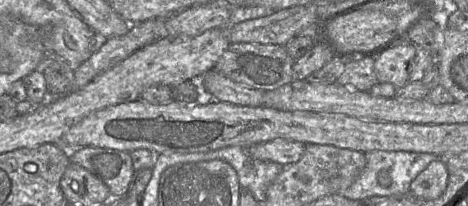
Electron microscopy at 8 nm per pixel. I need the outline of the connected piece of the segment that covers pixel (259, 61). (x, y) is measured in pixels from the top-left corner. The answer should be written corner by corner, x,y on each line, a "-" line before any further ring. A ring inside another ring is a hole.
236,43
230,44
212,70
249,88
269,91
294,81
294,63
295,61
288,55
284,46

